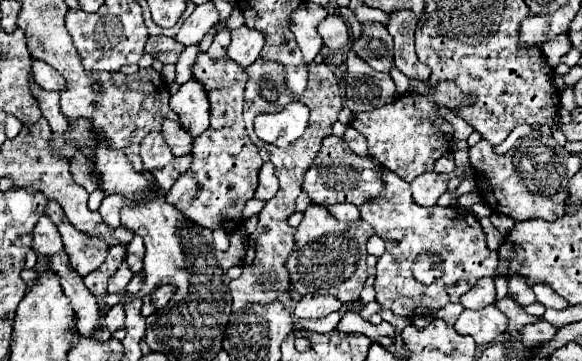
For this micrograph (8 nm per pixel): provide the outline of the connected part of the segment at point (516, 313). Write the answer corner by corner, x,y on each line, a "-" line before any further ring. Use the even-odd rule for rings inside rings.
510,296
498,300
496,306
506,314
506,318
508,318
508,332
512,334
512,338
518,336
518,332
522,330
524,324
530,324
530,322
536,322
536,320
538,320
538,318
534,318
534,316
528,316
528,314
524,312
524,308
522,308
520,304
516,304

